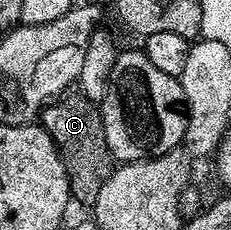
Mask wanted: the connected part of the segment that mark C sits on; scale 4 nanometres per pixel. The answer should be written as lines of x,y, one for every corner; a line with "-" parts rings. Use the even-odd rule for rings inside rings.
69,92
48,103
39,115
39,122
61,153
72,201
92,204
95,196
99,196
99,188
107,184
115,169
115,159
107,148
107,136
100,109
84,94

